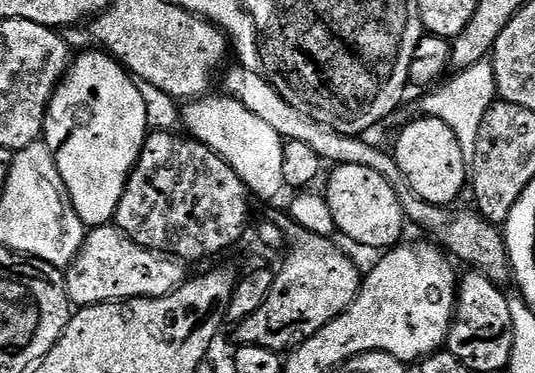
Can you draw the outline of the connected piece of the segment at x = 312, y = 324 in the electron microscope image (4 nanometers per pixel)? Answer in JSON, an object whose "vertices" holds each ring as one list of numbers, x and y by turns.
{"vertices":[[294,223,288,226,288,229,285,229,285,237,289,245,292,245,291,254,284,259,283,266,277,269,275,282,265,303,261,303,261,307,257,307,257,311,253,311,249,319,238,322,236,329,239,330,235,333,240,346,256,345,262,349,271,349,280,355,305,343,313,335,317,335,321,327,325,327,330,321,337,319,337,315,345,312,355,301,361,284,361,269,359,273,358,267,334,245,331,237,313,235,313,231,305,231,305,227]]}

